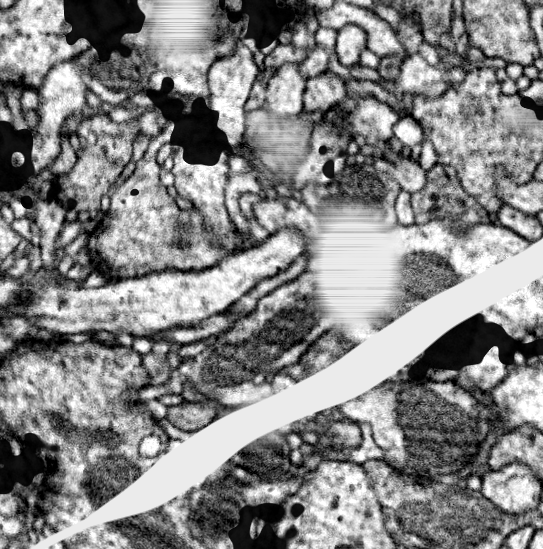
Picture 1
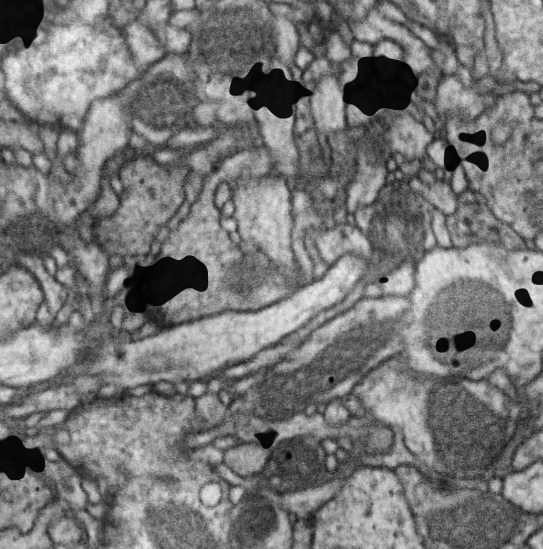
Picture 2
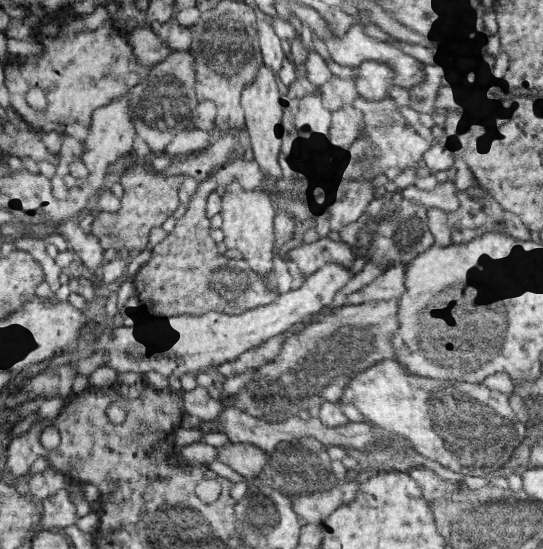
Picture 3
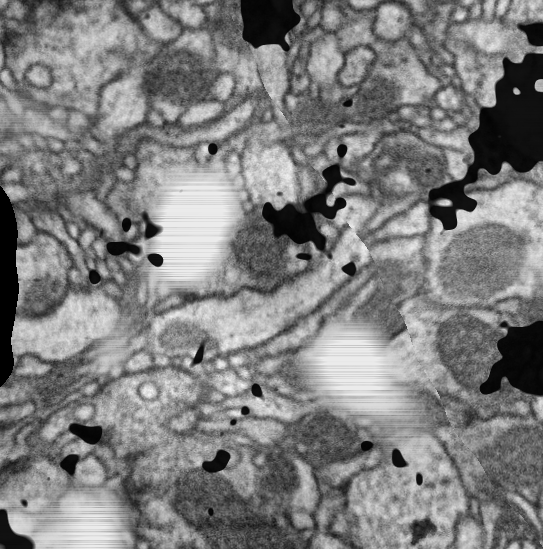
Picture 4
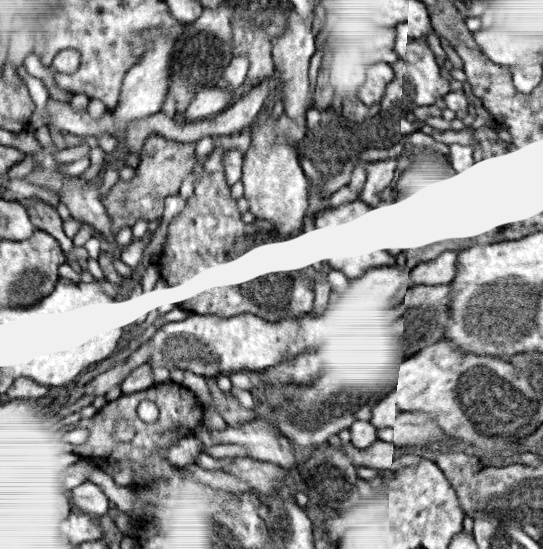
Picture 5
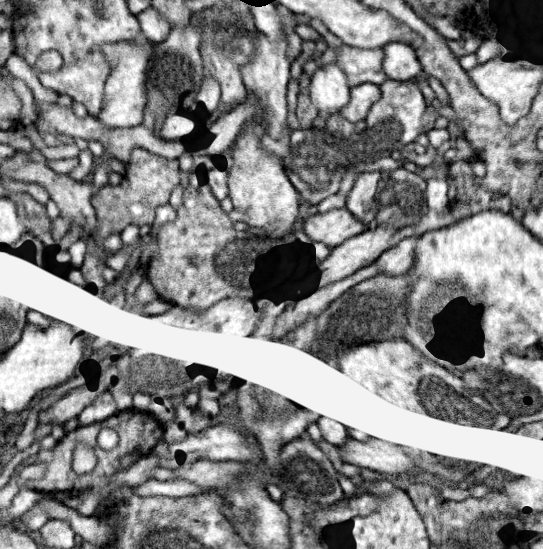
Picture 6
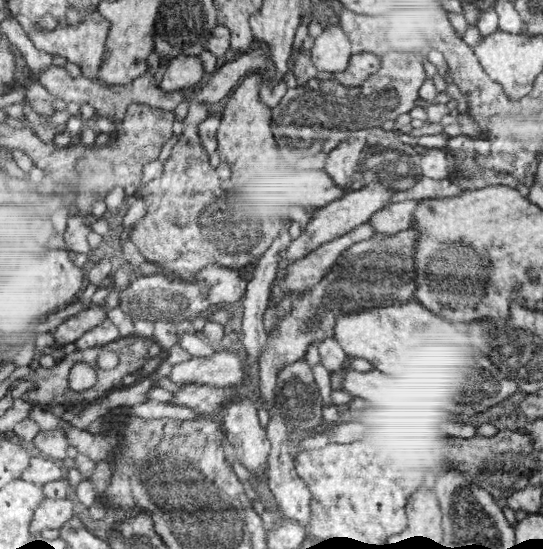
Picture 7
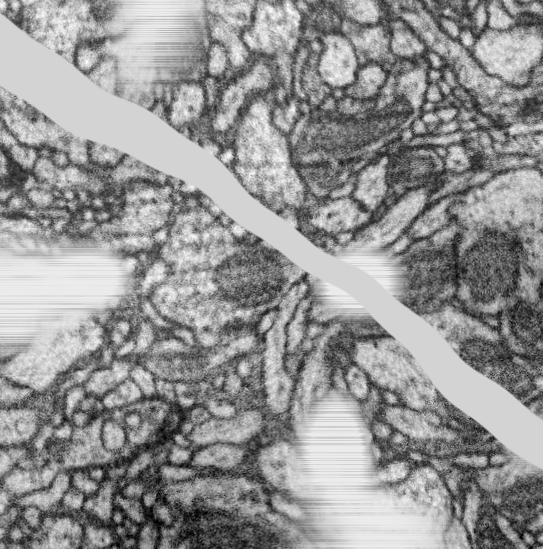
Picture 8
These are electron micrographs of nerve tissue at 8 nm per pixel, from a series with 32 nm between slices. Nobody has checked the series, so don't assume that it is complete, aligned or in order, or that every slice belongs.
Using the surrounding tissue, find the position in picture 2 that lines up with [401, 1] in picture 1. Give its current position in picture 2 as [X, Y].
[435, 21]

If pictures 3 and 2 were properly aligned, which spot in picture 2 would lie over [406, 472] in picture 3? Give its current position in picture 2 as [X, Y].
[392, 467]

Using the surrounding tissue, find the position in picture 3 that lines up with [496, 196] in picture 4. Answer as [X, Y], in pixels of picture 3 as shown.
[472, 249]

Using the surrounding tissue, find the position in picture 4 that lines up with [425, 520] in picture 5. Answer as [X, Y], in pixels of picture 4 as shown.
[430, 495]

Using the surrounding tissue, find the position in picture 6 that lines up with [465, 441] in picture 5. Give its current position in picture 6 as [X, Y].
[427, 472]

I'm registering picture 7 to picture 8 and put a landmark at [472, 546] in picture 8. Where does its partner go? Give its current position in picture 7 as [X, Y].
[442, 512]

